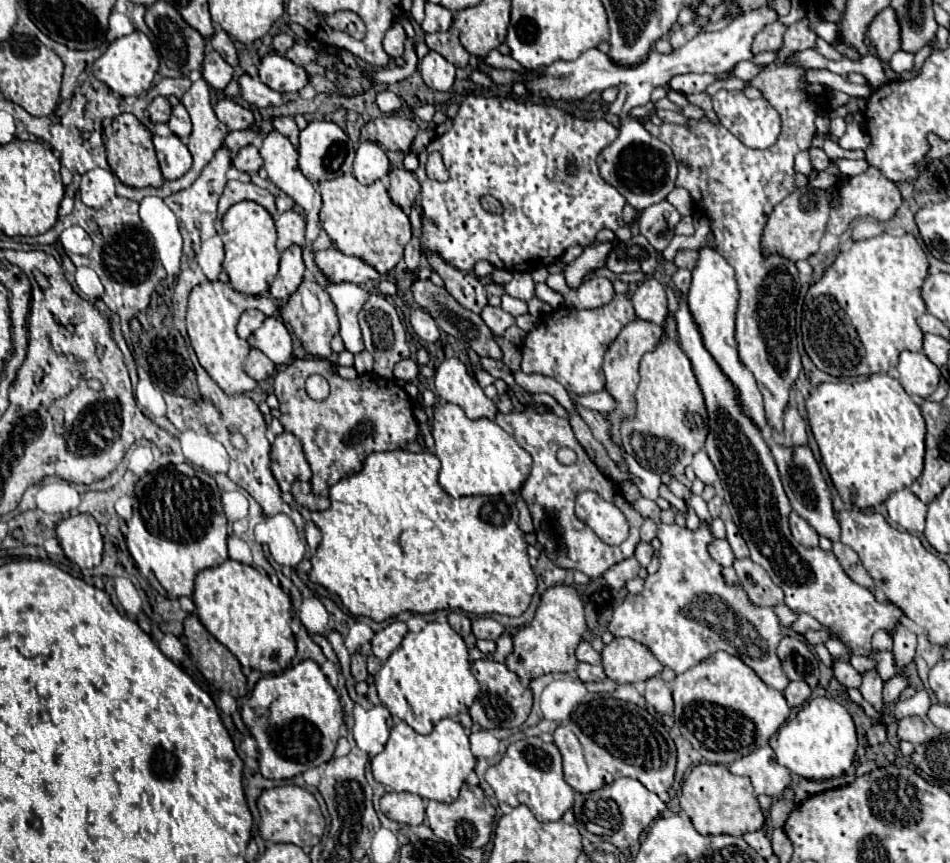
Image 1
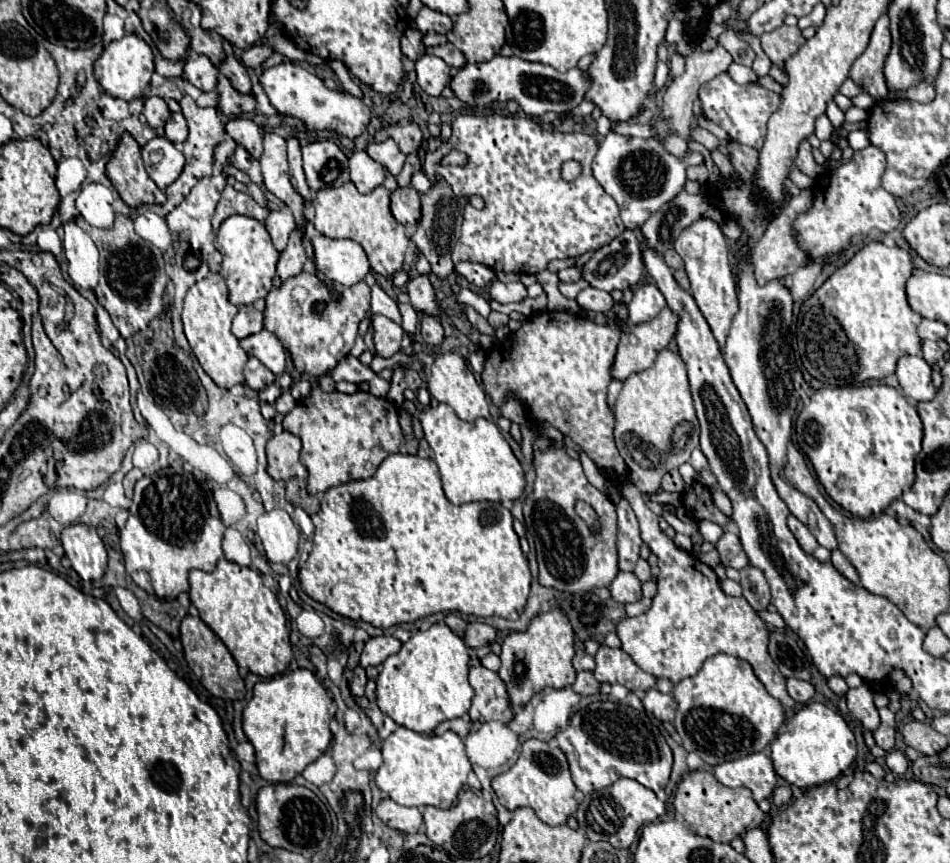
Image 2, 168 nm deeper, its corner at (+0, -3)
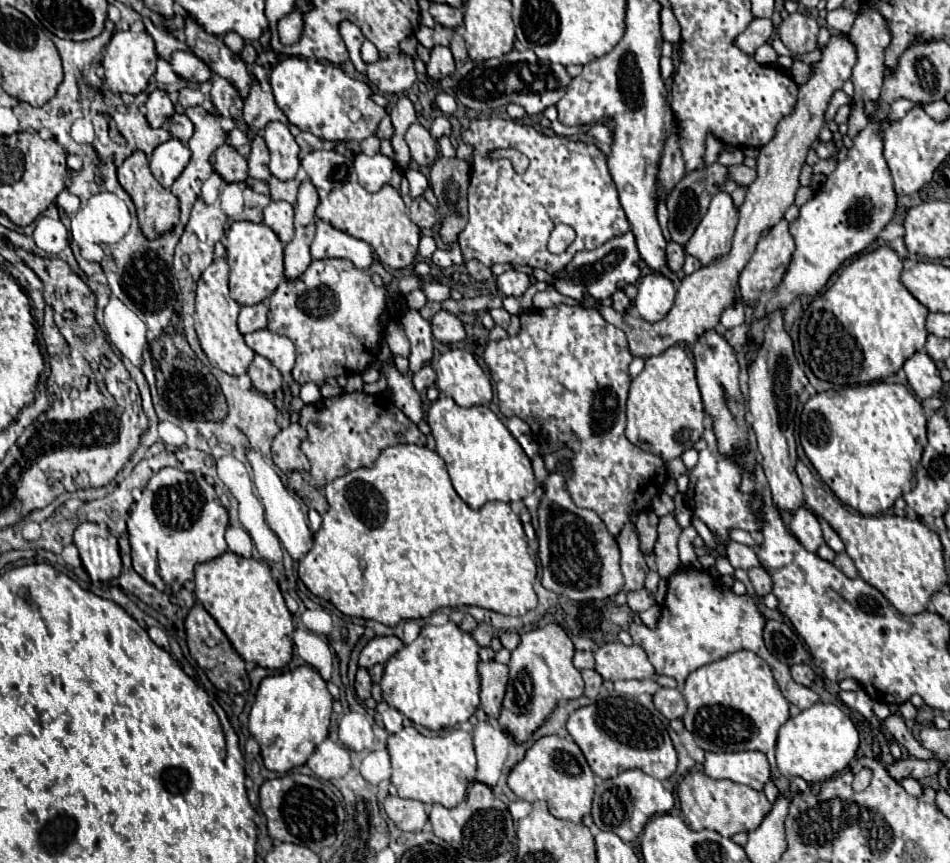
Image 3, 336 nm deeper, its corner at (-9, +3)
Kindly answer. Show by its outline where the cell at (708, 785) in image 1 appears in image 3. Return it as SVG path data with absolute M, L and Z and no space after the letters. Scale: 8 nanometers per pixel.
M692 771L684 777L684 781L678 785L678 797L680 797L680 807L686 825L692 831L702 831L702 829L712 829L718 831L724 837L732 837L740 831L752 831L756 829L762 819L768 815L772 809L772 803L766 799L762 791L754 791L752 787L728 781L728 779L712 779L704 771Z

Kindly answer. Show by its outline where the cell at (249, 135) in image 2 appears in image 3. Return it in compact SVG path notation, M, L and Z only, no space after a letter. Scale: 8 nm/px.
M254 135L252 153L248 157L248 175L254 179L260 179L260 181L268 181L272 177L272 173L268 171L268 161L270 161L270 153L268 153L264 137Z

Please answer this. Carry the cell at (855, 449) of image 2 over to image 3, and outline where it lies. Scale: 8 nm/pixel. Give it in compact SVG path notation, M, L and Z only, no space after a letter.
M872 381L840 391L828 389L816 393L802 409L800 415L800 443L812 461L822 481L836 493L836 497L862 515L878 515L894 505L904 491L912 489L916 467L926 447L926 417L922 403L912 391L900 383Z

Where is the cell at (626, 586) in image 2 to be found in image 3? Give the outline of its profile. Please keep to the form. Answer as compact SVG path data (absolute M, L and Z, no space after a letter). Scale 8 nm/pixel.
M642 587L640 591L628 591L628 607L638 613L638 611L646 611L648 607L654 605L654 595L652 591L648 591L646 587Z

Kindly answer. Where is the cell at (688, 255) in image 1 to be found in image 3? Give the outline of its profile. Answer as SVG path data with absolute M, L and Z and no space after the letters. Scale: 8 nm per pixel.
M670 241L668 247L666 247L666 259L668 259L668 267L674 273L680 273L682 265L684 265L684 249L682 249L682 245Z

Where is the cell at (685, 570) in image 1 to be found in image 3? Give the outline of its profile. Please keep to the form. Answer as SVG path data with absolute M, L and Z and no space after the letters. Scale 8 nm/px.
M680 567L668 577L668 593L656 629L646 627L644 623L632 623L628 631L634 639L634 645L640 645L646 651L656 673L676 679L680 687L692 671L716 659L722 659L726 653L748 649L770 665L782 695L790 703L798 705L800 709L818 703L818 695L812 689L794 683L790 677L790 667L770 655L762 639L764 625L766 617L758 611L748 595L736 595L732 589L720 585L718 577L712 575L708 569Z

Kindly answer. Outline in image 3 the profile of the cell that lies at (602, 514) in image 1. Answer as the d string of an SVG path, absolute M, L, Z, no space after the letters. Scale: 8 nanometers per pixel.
M554 305L554 307L542 309L542 311L524 313L524 315L520 315L520 321L522 321L522 329L518 331L518 335L506 337L506 339L500 339L500 341L490 341L488 347L486 347L486 351L484 351L484 361L486 361L486 365L490 369L491 380L496 384L496 389L498 389L498 407L500 407L500 411L506 417L516 415L516 417L524 419L532 427L532 433L534 435L544 437L550 443L550 451L556 451L564 443L574 449L574 457L570 459L572 469L574 469L574 475L568 481L568 491L570 491L574 503L578 507L586 507L586 509L596 511L602 517L602 521L606 523L608 531L612 535L618 535L618 531L622 529L622 525L632 519L632 513L634 511L644 511L644 509L650 507L652 497L662 491L664 481L666 481L666 465L664 465L664 461L658 459L656 455L650 455L650 453L640 451L624 435L624 425L626 425L626 397L628 397L628 387L630 387L628 365L632 361L632 355L630 355L628 343L626 343L626 335L624 335L622 329L606 323L598 311L584 309L584 307L570 307L570 305Z

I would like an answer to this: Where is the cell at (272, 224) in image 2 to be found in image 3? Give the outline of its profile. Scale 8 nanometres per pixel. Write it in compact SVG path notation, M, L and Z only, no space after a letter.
M272 201L264 211L264 223L280 237L286 245L294 237L294 207L286 201Z

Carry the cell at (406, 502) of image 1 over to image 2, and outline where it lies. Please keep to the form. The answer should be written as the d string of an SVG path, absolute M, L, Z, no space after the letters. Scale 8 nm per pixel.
M403 453L389 455L371 479L327 489L313 523L313 549L299 569L299 583L311 599L327 605L341 617L387 629L439 611L517 619L525 609L531 571L513 531L509 509L491 501L451 505L441 489L439 469L433 459Z

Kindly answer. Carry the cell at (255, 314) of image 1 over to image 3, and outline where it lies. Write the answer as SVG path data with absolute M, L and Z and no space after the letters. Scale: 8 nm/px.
M256 303L256 305L244 305L240 309L238 315L238 329L242 335L258 331L258 329L266 329L266 321L268 321L268 307L264 303Z

